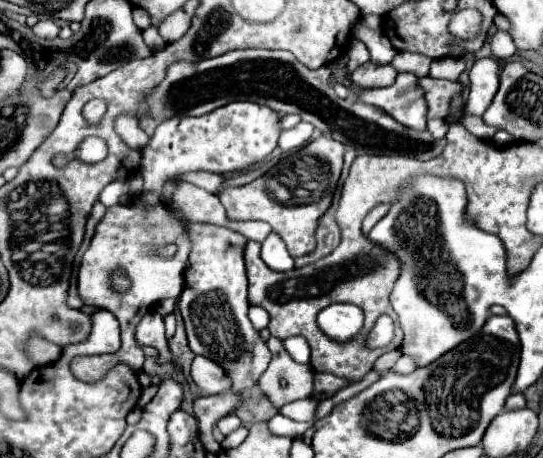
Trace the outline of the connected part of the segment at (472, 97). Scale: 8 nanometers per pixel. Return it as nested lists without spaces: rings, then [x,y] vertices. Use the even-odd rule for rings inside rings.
[[[485,57],[475,61],[469,72],[469,95],[462,117],[467,115],[483,115],[483,111],[491,105],[495,91],[499,87],[499,65],[493,57]]]

